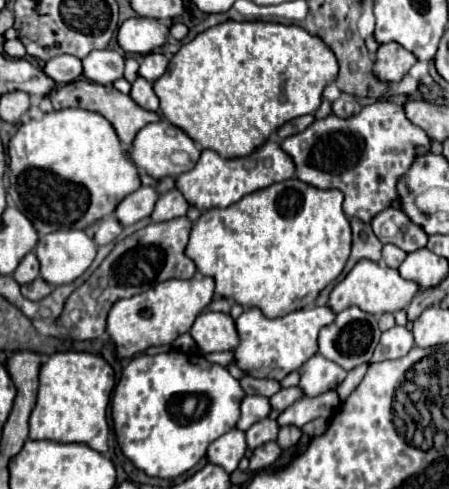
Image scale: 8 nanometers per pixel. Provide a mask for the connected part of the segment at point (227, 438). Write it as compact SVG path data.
M231 429L229 433L215 439L207 449L207 461L213 465L223 467L227 473L233 473L237 469L239 459L245 455L245 435L239 429Z

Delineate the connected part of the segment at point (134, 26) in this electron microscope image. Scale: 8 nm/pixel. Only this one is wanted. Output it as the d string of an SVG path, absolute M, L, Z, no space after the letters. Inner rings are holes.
M133 17L127 19L119 27L119 47L125 53L139 53L147 55L163 45L169 43L169 27L163 25L157 19L145 19L145 17Z

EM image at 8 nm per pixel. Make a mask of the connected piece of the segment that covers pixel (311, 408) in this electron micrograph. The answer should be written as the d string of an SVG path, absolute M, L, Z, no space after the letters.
M327 391L319 397L301 397L299 401L295 401L291 407L287 407L279 417L279 427L283 425L295 425L295 427L303 427L305 423L317 419L317 417L325 417L331 419L337 409L339 409L339 397L337 391Z

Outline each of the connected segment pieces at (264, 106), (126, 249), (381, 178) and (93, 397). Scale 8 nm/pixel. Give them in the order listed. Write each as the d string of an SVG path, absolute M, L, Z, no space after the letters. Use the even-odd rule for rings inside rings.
M225 21L183 45L169 61L169 75L153 83L161 113L175 127L183 129L201 149L213 149L223 159L247 157L269 139L283 123L313 113L321 105L321 93L337 77L339 65L331 49L297 25L261 21Z
M177 217L163 223L151 223L119 241L93 271L93 275L79 289L75 289L71 297L67 297L57 325L67 329L71 339L97 339L105 333L107 313L117 299L133 297L167 279L191 279L195 275L195 263L185 255L191 225L193 223L187 217ZM73 311L79 313L79 321L71 321Z
M377 101L349 119L339 119L333 113L325 119L317 119L303 133L283 139L281 149L293 159L297 179L317 189L339 189L345 195L345 215L371 223L377 213L399 199L399 179L419 153L431 151L431 141L423 129L405 117L401 105Z
M75 351L51 355L39 373L39 395L29 419L29 439L85 443L91 449L105 453L109 437L107 405L113 387L113 369L99 355Z

